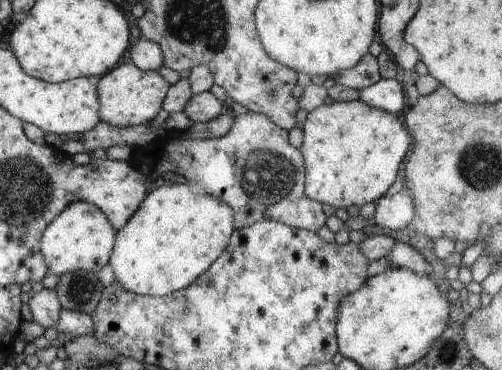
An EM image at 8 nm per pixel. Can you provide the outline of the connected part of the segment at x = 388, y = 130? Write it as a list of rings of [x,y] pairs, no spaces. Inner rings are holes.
[[[360,98],[357,101],[323,103],[308,112],[302,131],[304,138],[300,149],[306,155],[306,194],[333,208],[361,207],[381,198],[395,182],[395,178],[401,176],[401,162],[411,148],[412,136],[409,136],[410,132],[405,130],[397,116],[393,116],[391,111],[371,106]]]

